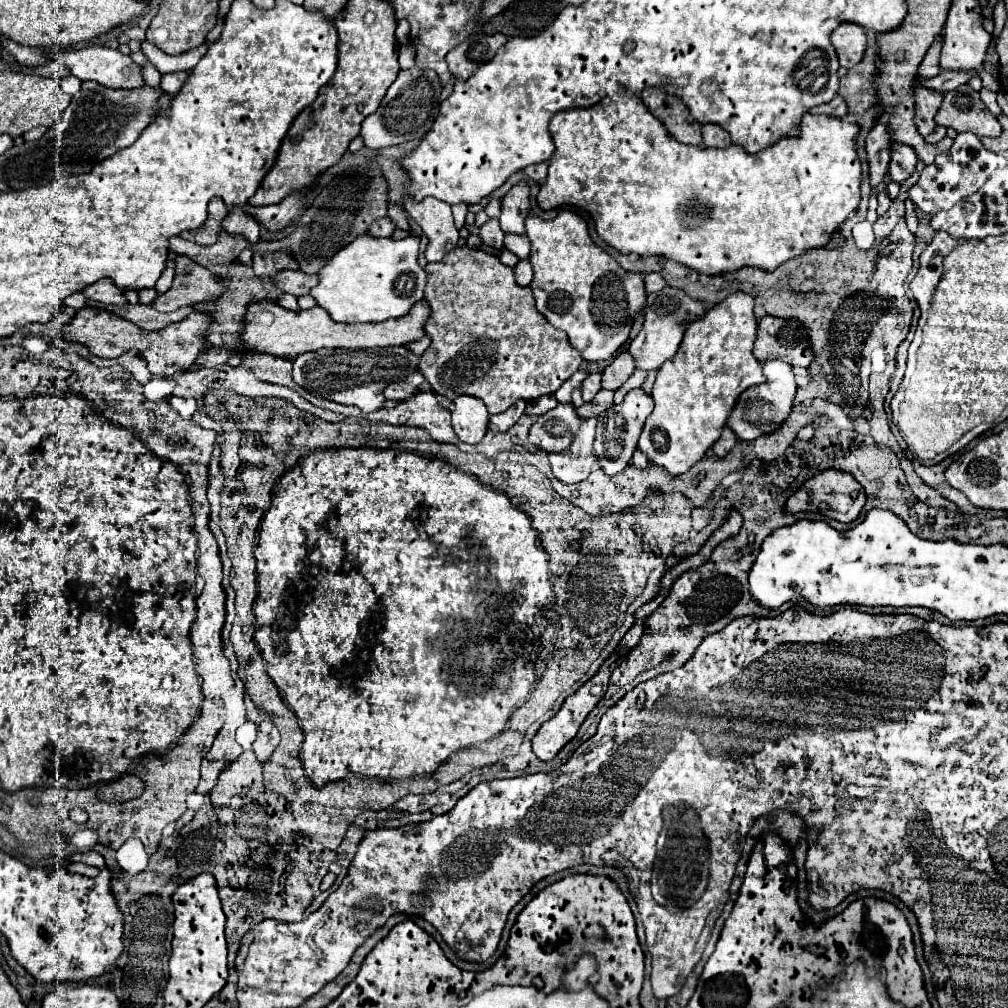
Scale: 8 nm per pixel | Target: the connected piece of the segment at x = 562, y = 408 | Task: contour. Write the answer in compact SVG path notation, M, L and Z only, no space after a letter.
M558 403L534 421L530 441L546 451L562 451L572 443L572 437L580 425L582 419L578 419L574 405Z

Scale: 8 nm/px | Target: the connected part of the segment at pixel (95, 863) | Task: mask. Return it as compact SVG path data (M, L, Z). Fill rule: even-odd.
M84 853L84 855L74 855L74 861L82 863L82 865L88 865L88 867L96 867L98 871L106 871L104 859L102 859L102 855L98 855L98 853Z

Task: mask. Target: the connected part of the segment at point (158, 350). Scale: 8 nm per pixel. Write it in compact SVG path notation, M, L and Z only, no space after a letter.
M82 307L70 319L70 323L66 323L66 327L62 327L62 339L70 341L70 343L86 345L92 355L106 357L106 359L114 359L114 357L122 355L124 351L132 349L146 359L148 369L154 375L174 375L174 373L188 371L190 365L196 363L200 351L204 351L204 347L206 347L204 331L206 331L208 323L210 323L210 317L206 313L192 313L184 321L168 325L162 331L144 331L126 319L112 317L112 313L108 313L108 311L96 311L92 307Z

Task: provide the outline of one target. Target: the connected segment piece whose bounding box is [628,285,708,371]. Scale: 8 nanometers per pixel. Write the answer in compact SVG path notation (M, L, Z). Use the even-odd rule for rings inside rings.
M664 287L662 293L650 293L648 295L648 305L646 305L646 319L644 325L640 329L640 333L636 335L636 339L630 343L628 351L632 353L636 367L638 369L660 369L664 361L668 361L680 347L682 335L684 335L684 325L690 321L700 319L704 313L708 311L708 307L698 301L688 297L682 289L674 289L674 287Z

